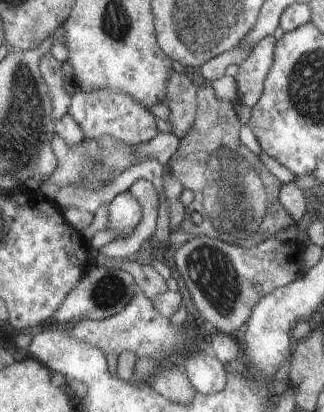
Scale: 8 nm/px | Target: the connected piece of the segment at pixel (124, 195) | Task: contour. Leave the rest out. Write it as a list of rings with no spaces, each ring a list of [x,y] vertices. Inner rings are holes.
[[[124,191],[115,196],[110,206],[110,226],[108,230],[117,229],[124,232],[120,237],[126,237],[133,232],[143,219],[142,204],[131,191]]]

